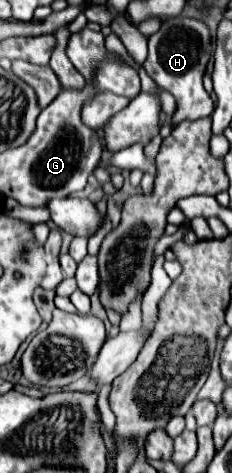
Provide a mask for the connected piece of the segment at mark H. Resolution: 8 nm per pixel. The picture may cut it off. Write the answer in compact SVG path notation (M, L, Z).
M169 18L161 24L161 30L149 38L149 56L145 60L145 72L163 90L169 90L177 100L173 124L181 120L197 120L213 112L213 100L203 88L203 74L211 60L213 42L209 26L197 18Z

